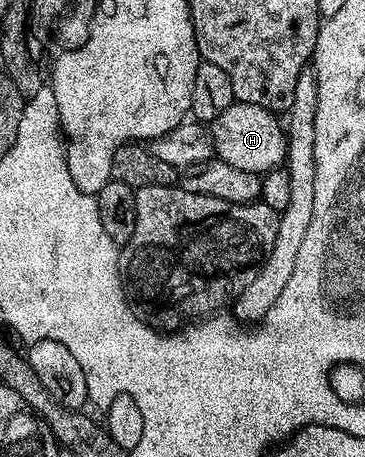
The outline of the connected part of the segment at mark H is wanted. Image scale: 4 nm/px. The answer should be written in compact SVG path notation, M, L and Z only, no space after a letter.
M235 102L212 121L212 135L217 159L228 162L228 166L236 166L239 170L248 170L265 174L273 168L280 168L286 162L286 137L284 124L275 113L267 108L239 104Z

